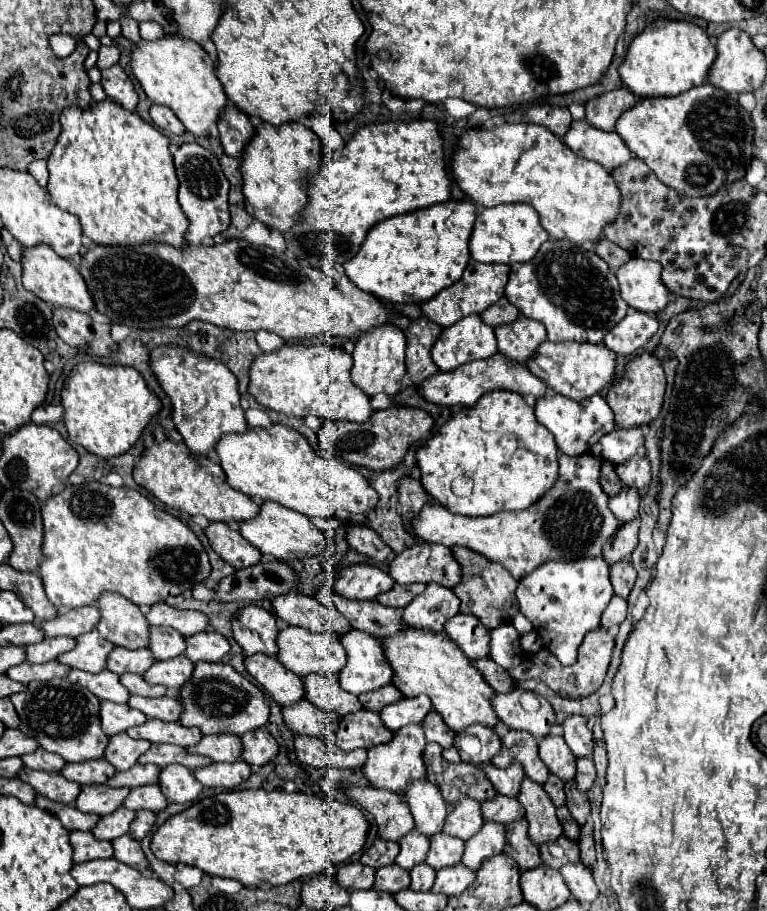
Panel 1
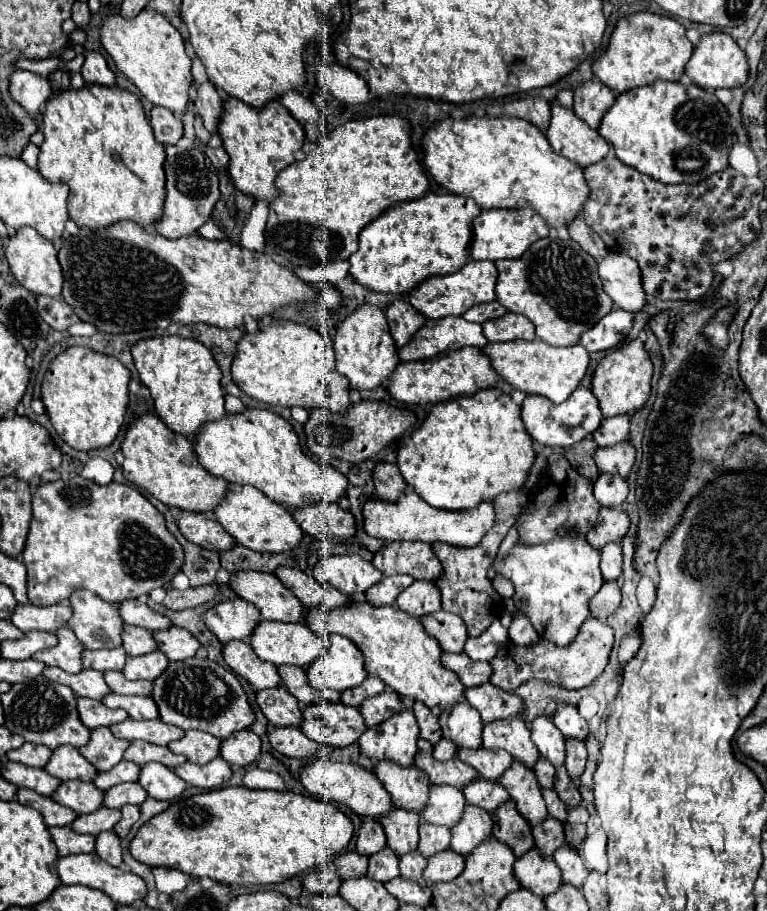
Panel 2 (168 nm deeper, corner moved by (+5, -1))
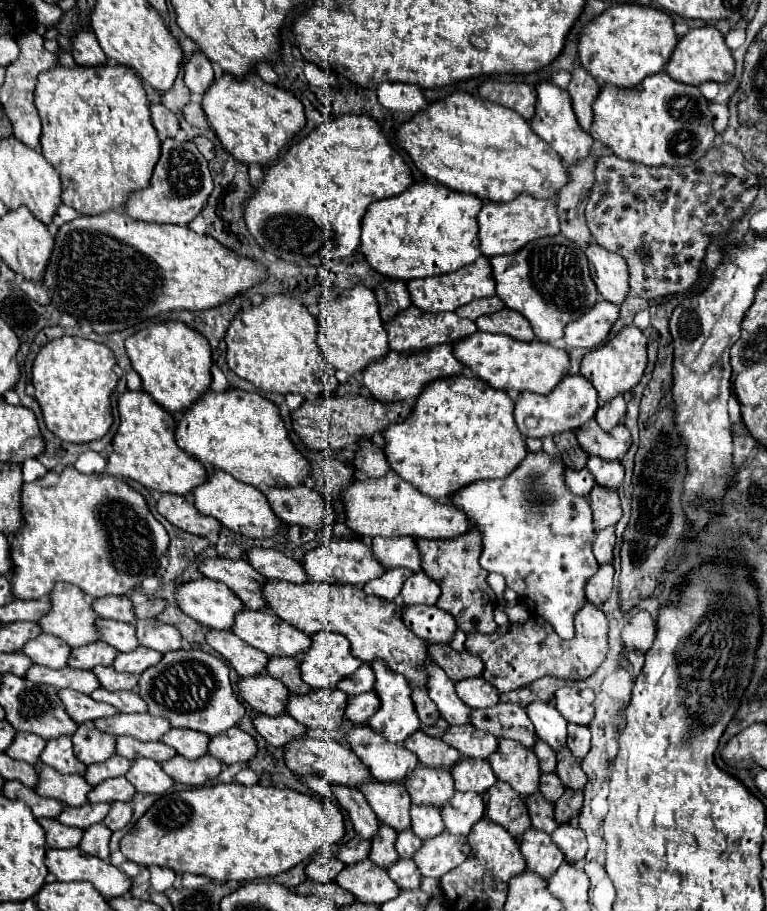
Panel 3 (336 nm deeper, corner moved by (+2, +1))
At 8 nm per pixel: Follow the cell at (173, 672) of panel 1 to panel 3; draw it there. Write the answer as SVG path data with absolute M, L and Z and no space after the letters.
M138 647L130 653L118 653L118 657L114 659L114 669L116 671L128 671L134 675L140 675L142 671L154 667L158 661L162 659L162 653L158 651L150 651L148 647Z

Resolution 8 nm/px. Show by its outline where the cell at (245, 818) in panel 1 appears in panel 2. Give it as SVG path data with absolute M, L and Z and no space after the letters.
M223 787L173 801L163 813L139 827L129 851L149 867L171 867L227 885L269 885L339 855L351 837L351 819L327 801L293 791Z

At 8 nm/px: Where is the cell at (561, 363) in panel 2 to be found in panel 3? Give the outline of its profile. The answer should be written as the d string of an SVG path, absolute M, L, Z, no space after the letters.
M482 331L470 335L470 339L462 339L454 343L454 355L488 385L502 391L516 389L516 391L532 391L546 395L554 391L554 387L566 377L570 369L570 355L562 347L552 347L550 343L538 339L518 341L506 335L492 335Z

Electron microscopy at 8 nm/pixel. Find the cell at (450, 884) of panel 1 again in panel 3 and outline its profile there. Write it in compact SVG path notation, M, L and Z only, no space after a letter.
M444 831L442 835L422 843L422 849L414 855L414 863L424 877L440 879L444 873L464 863L468 853L470 845L466 837L450 835L448 831Z

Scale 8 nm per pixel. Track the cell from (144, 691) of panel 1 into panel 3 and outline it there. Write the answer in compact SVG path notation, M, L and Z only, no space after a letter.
M94 667L92 669L104 689L110 691L138 691L138 675L118 673L114 667Z

